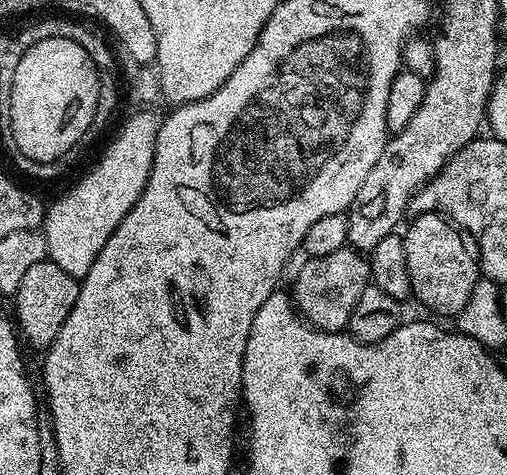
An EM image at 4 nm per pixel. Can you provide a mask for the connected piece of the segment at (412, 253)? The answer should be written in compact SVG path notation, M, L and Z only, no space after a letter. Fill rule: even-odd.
M419 214L413 221L404 230L412 295L432 313L443 314L450 320L457 319L458 314L464 312L464 304L468 304L468 296L472 296L472 288L476 288L480 277L478 266L474 263L475 255L472 250L470 255L467 239L443 215Z

